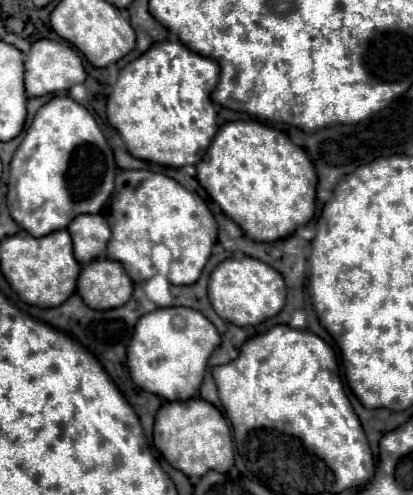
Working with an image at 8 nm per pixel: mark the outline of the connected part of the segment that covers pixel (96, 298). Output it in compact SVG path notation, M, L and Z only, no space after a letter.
M108 258L86 264L78 276L78 294L94 310L110 310L126 304L132 290L134 282L122 270L122 264Z

